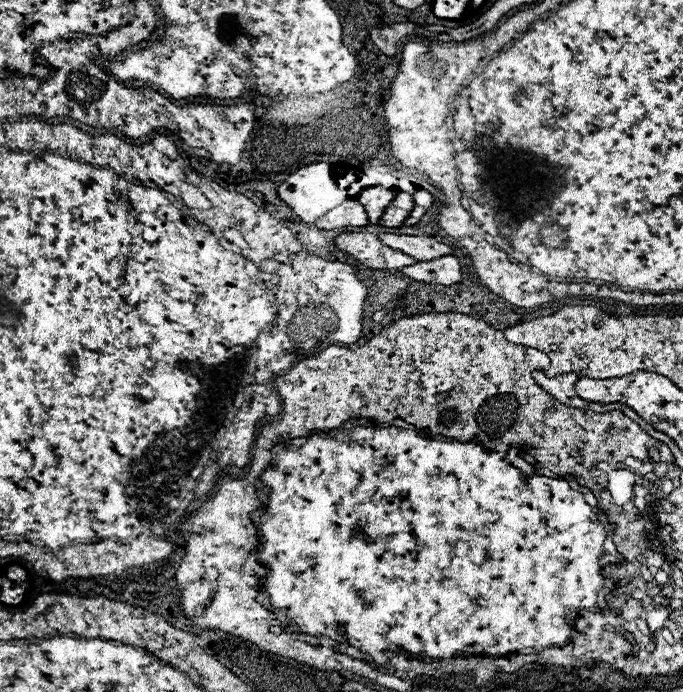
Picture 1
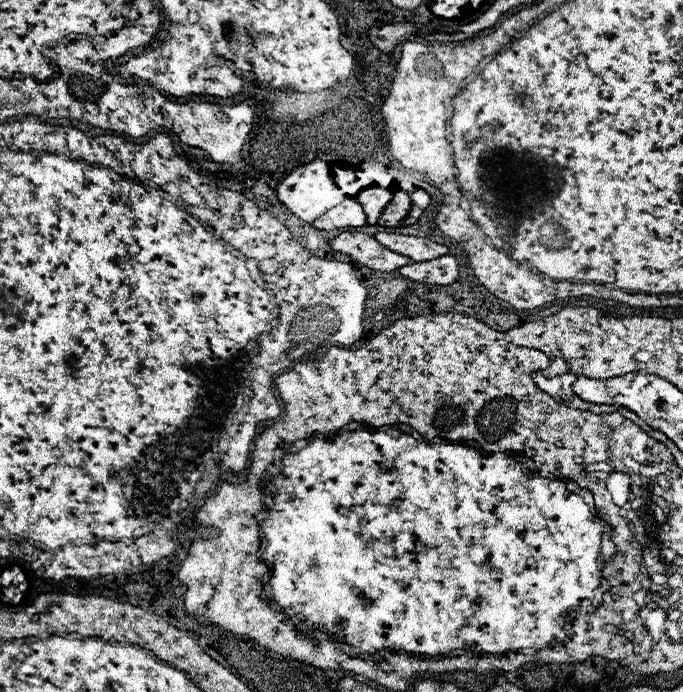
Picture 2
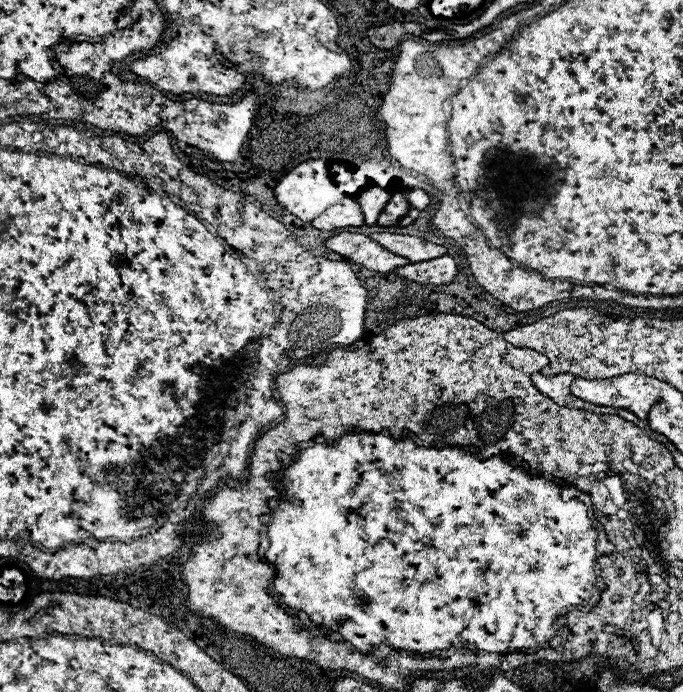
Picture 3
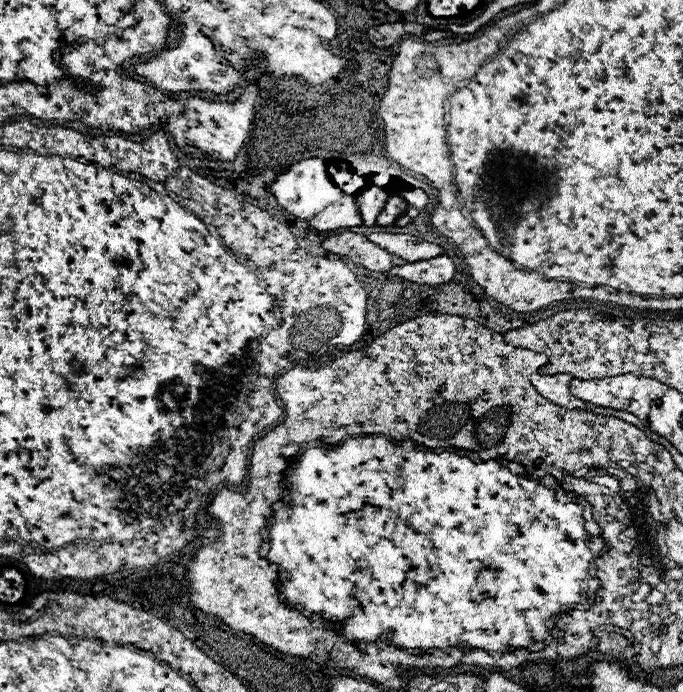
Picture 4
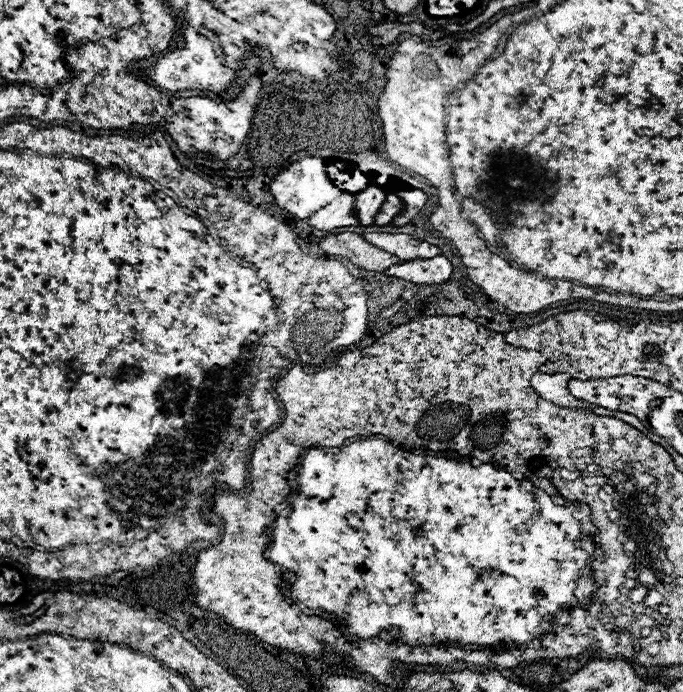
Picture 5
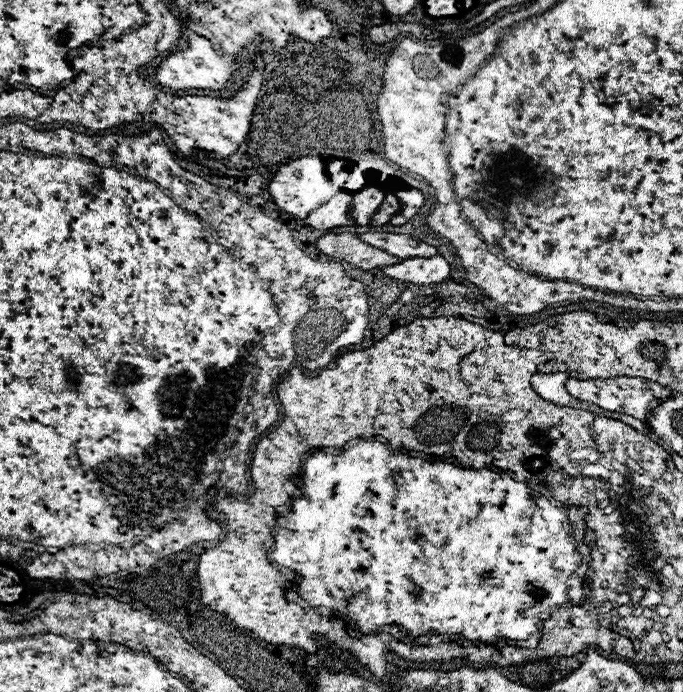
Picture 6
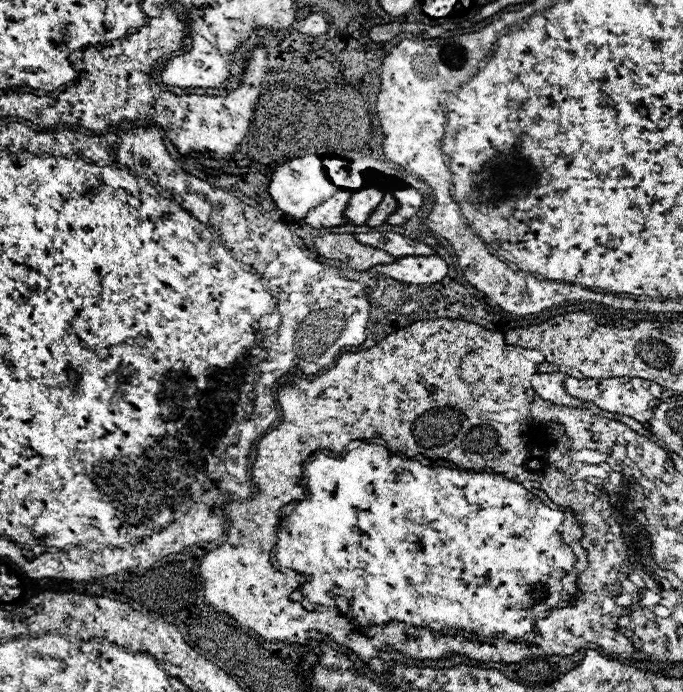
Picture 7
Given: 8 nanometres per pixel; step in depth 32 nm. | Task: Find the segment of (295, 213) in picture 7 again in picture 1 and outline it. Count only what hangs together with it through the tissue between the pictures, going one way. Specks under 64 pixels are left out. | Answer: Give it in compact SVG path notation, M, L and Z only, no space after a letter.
M312 162L304 168L298 168L296 172L292 172L280 186L278 186L278 196L280 200L290 206L294 210L294 214L308 224L314 224L314 220L318 220L318 216L324 216L330 208L336 208L338 204L342 204L348 196L336 186L334 178L332 178L332 168L326 162Z

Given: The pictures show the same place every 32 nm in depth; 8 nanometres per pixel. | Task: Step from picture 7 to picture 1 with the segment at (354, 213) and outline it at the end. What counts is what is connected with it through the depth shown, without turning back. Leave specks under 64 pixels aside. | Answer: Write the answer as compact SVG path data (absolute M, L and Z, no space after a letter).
M380 186L366 188L358 194L358 202L364 206L370 224L378 224L382 212L386 210L386 204L390 204L390 200L394 200L394 192L380 188Z

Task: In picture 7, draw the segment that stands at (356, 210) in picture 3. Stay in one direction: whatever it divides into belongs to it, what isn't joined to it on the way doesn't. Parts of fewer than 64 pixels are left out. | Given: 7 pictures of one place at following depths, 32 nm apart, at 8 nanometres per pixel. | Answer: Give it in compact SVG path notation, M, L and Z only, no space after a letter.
M338 190L334 196L330 196L326 202L322 202L320 206L312 208L308 212L308 216L304 218L304 222L312 228L330 228L330 226L342 226L348 224L346 218L342 216L342 210L346 208L350 200L350 192L348 190Z

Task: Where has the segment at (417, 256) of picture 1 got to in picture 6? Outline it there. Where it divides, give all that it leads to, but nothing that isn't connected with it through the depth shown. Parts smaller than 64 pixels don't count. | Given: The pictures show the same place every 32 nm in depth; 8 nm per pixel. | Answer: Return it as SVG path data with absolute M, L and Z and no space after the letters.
M368 232L360 234L360 240L374 248L382 248L386 252L392 252L396 258L402 256L436 256L436 248L426 242L414 242L412 238L404 234L392 234L392 232Z

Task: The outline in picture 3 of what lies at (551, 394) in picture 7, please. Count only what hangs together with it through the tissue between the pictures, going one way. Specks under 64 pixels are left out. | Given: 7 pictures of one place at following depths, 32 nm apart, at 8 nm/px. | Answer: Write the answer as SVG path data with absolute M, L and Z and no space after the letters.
M536 372L536 374L532 374L530 378L532 378L532 384L538 388L538 392L542 392L544 396L548 396L548 398L554 400L556 404L566 406L566 408L580 408L580 410L592 410L592 412L598 412L598 406L596 406L596 404L584 402L584 400L572 396L570 384L572 384L574 376L570 376L570 374L542 376L540 372Z

